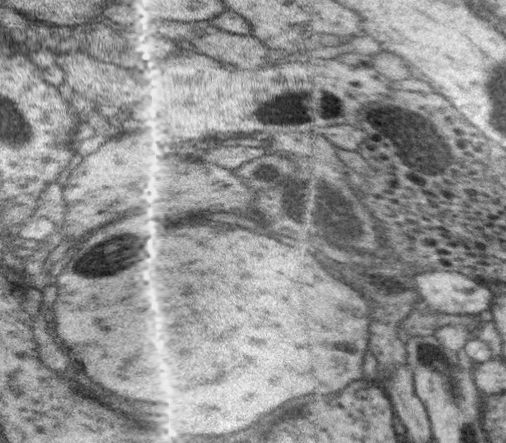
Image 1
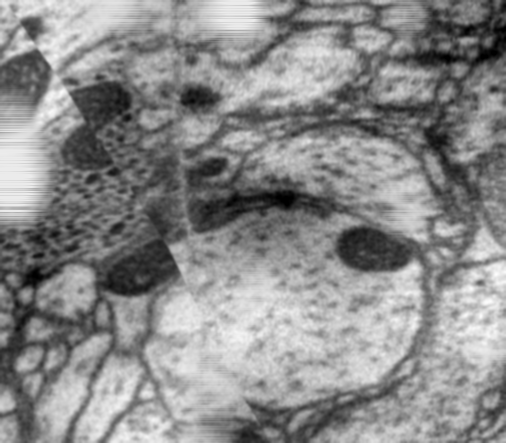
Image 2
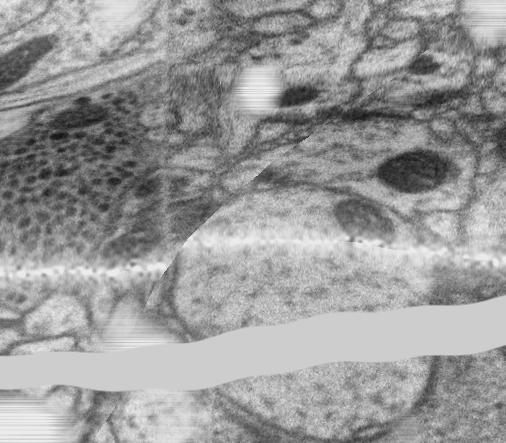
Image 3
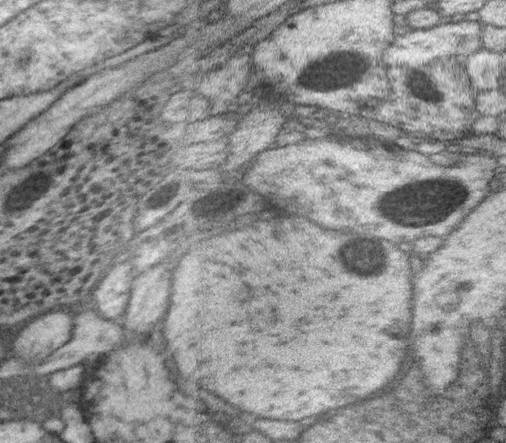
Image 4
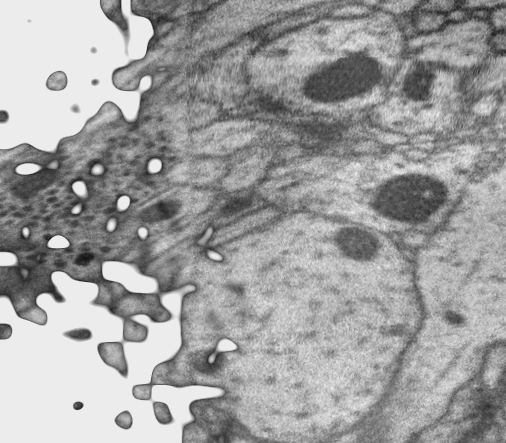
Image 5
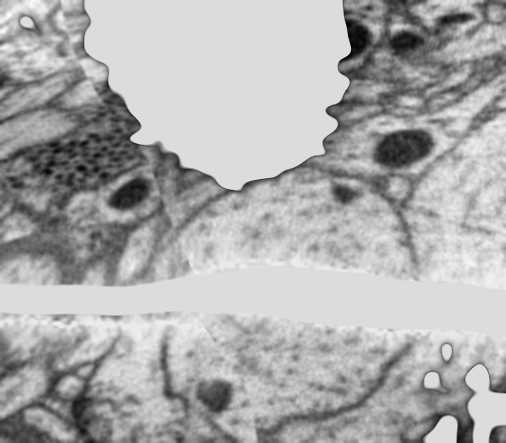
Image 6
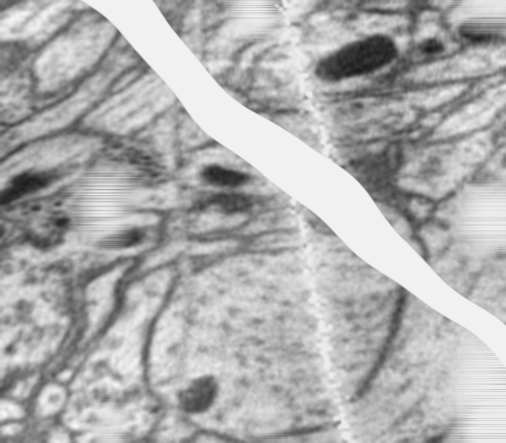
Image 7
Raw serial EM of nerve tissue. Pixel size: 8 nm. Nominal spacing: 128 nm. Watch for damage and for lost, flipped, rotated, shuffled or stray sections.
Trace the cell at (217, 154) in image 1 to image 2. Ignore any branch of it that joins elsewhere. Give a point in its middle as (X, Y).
(245, 140)

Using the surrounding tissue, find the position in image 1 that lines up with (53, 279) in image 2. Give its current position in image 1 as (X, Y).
(467, 293)

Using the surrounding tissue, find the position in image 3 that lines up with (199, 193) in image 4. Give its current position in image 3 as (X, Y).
(179, 198)

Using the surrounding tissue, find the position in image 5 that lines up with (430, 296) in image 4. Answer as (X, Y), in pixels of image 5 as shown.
(440, 298)

